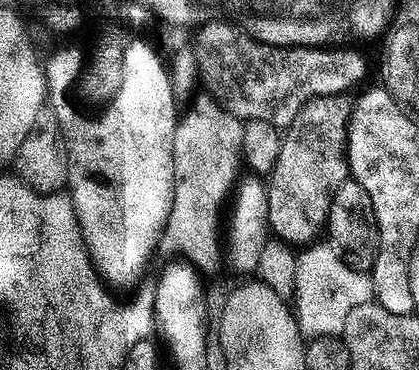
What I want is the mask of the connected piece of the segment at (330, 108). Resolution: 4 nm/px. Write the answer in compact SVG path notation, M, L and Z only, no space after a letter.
M336 96L333 98L313 98L311 101L305 103L303 105L302 111L300 113L300 121L303 122L303 131L299 134L299 139L296 140L295 143L288 145L286 149L284 149L283 155L279 157L279 164L277 167L278 173L283 173L283 182L285 185L287 185L287 191L283 194L283 203L277 202L277 200L272 201L270 203L270 206L268 208L268 220L267 224L270 230L270 233L272 235L275 234L280 243L286 244L292 248L298 248L298 246L303 246L306 244L306 242L309 242L308 244L314 243L316 239L315 237L318 236L318 234L321 234L321 231L326 227L327 225L327 211L331 208L331 201L335 199L335 193L339 191L340 188L344 184L346 184L347 181L349 181L349 167L347 164L347 123L350 119L351 113L352 113L352 107L348 104L347 107L347 101L348 99L343 96Z

